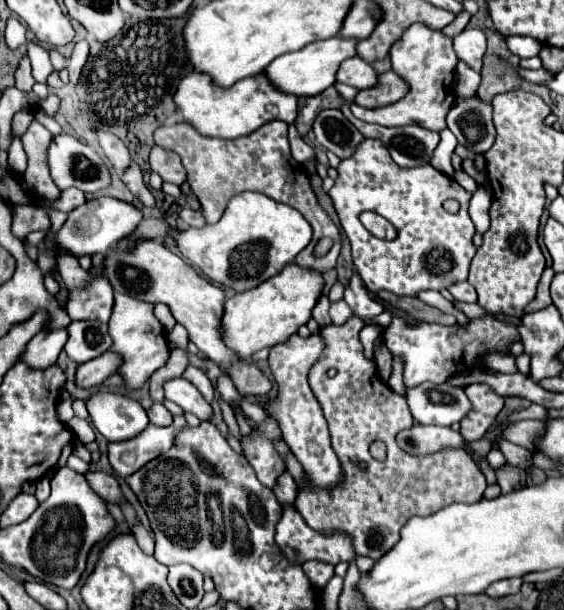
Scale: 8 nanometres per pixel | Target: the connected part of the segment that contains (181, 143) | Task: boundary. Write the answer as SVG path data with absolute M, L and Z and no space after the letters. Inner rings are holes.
M269 121L255 129L253 133L225 141L225 139L213 139L199 135L189 123L175 123L173 127L159 127L155 133L155 145L173 151L181 157L181 163L187 171L187 183L191 185L191 191L201 203L201 213L207 223L217 223L229 203L231 197L243 191L259 191L267 197L291 205L297 209L313 227L313 239L311 243L295 257L295 265L303 269L313 269L319 273L335 269L335 261L341 251L341 233L339 227L331 221L331 217L321 209L317 203L317 197L311 189L309 177L305 173L305 167L297 163L289 151L289 139L287 139L287 123L285 121ZM329 237L333 239L333 247L329 253L321 259L313 257L313 247L319 239Z

